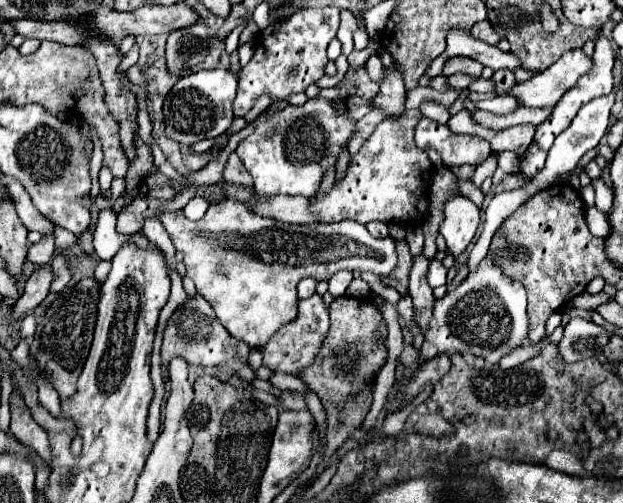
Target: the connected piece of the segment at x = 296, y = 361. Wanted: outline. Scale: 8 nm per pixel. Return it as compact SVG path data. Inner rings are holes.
M314 293L308 299L298 299L298 317L286 325L282 325L268 343L260 347L262 351L262 365L270 367L272 371L284 371L290 375L298 375L304 367L312 365L316 359L324 337L328 335L330 329L330 317L328 317L328 307L324 305L322 297Z

